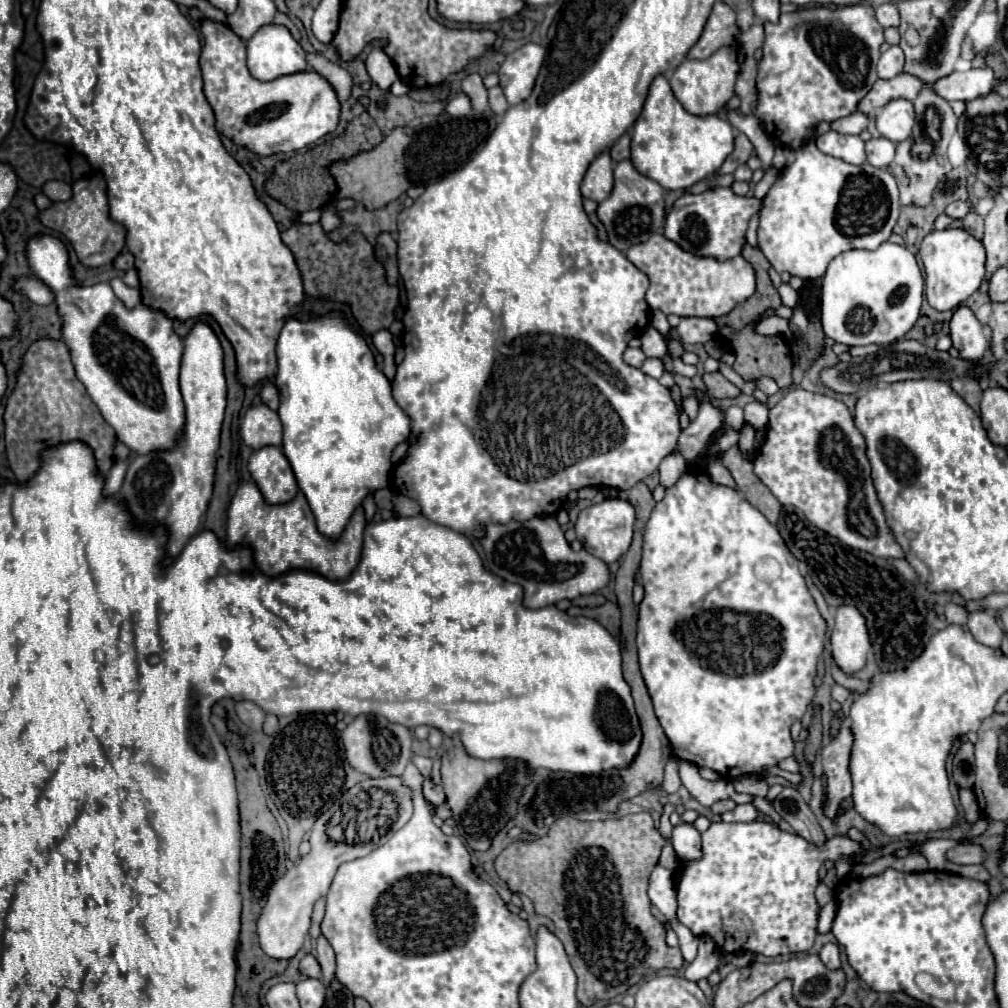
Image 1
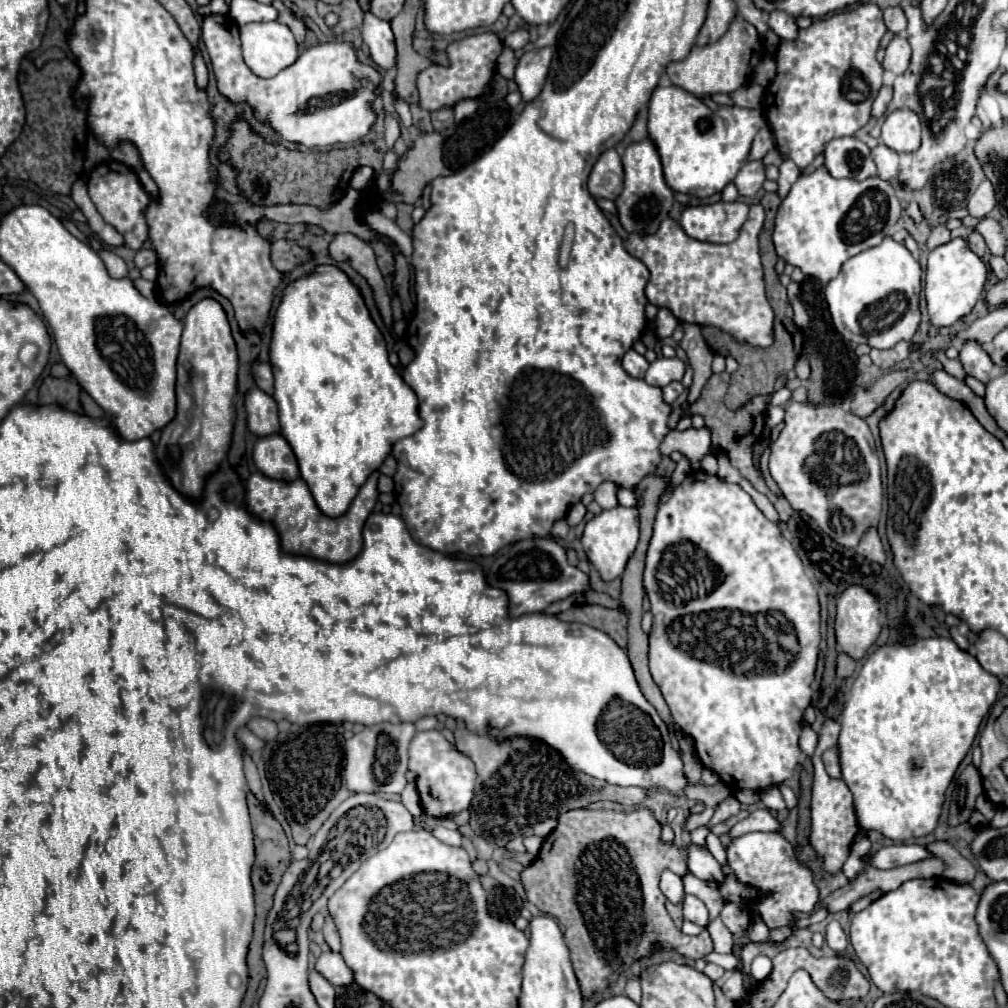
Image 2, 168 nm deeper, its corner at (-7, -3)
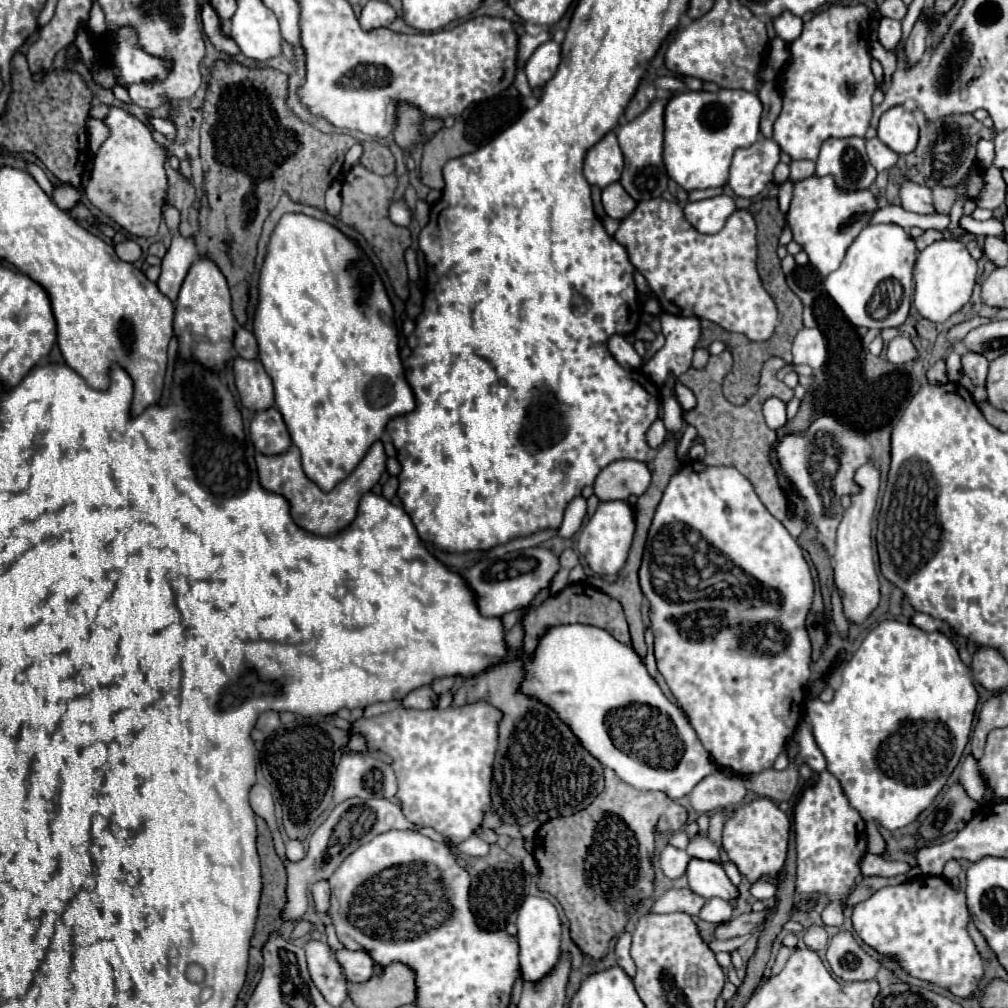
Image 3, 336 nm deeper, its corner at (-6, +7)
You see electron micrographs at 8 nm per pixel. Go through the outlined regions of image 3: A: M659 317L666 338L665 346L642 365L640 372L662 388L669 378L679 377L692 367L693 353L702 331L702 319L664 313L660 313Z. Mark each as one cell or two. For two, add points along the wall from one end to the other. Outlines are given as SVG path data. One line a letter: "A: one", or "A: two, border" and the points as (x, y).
A: one

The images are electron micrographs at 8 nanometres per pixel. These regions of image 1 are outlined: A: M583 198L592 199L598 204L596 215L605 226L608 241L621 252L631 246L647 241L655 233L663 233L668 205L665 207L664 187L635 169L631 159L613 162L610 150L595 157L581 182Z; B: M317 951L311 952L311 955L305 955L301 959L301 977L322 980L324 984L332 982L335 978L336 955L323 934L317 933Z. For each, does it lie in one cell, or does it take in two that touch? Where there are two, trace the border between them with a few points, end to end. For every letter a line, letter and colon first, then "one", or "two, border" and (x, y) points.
A: two, border (614, 162), (612, 168), (612, 189), (608, 196), (598, 204)
B: two, border (314, 952), (321, 969), (322, 979)

